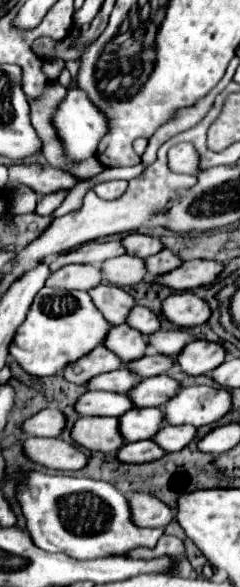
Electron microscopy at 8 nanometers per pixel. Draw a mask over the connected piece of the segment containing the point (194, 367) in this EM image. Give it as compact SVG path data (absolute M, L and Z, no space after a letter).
M194 340L184 346L184 350L176 356L176 364L182 372L190 376L200 376L212 372L212 368L220 366L224 360L224 348L216 342L208 340Z

